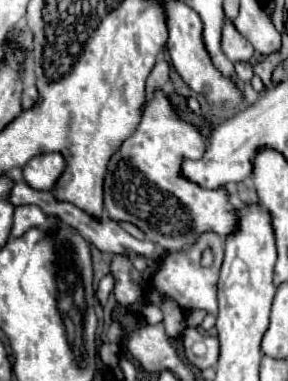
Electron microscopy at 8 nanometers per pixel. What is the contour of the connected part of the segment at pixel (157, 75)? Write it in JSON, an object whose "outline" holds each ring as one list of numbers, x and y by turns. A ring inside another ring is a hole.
{"outline":[[163,60,155,64,146,81,146,102,141,109,142,111,144,111,156,90,162,90,167,95,175,93,175,88,169,80,169,72,170,66,167,61]]}

